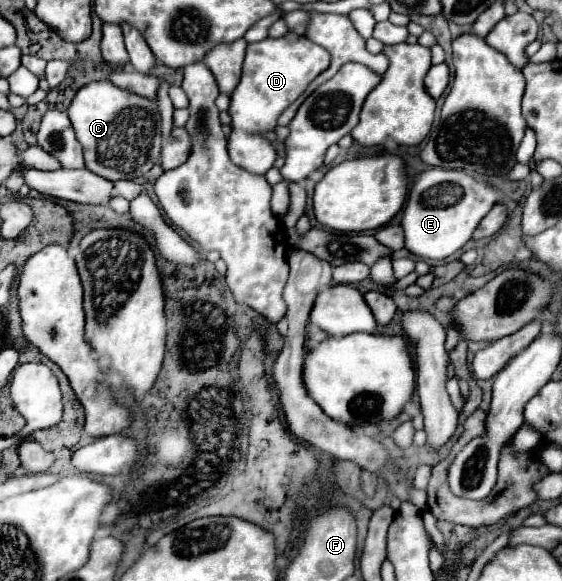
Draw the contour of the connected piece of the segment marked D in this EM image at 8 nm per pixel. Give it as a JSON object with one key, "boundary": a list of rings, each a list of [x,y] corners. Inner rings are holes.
{"boundary":[[[288,32],[282,38],[264,38],[248,44],[240,84],[230,96],[232,136],[228,138],[228,152],[236,166],[260,176],[272,168],[276,150],[266,138],[260,136],[260,132],[274,130],[276,118],[282,114],[282,110],[288,108],[306,90],[306,86],[328,68],[328,62],[328,52],[322,46],[294,32]]]}

